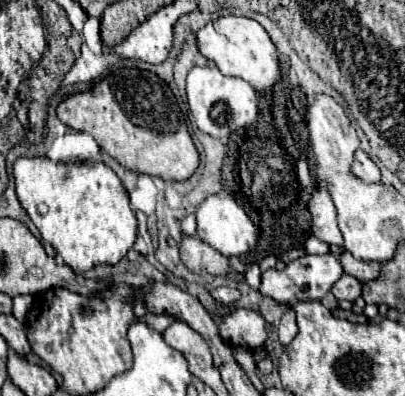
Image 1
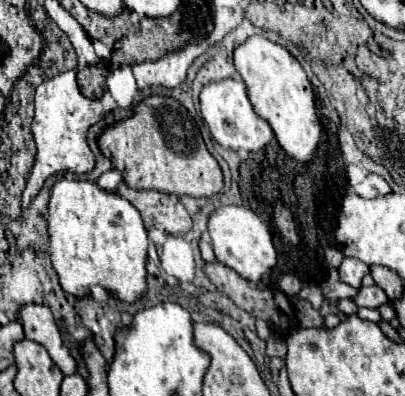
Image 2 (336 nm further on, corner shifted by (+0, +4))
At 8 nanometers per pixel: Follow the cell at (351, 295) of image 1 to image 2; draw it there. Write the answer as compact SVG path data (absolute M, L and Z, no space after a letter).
M371 286L371 288L359 288L359 294L353 298L353 302L357 306L365 306L365 308L379 308L379 306L387 304L389 298L379 286Z

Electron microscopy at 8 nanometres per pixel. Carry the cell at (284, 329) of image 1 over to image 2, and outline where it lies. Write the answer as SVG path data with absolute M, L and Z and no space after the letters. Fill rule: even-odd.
M331 270L327 282L323 284L323 294L327 296L327 300L355 298L355 292L357 292L355 288L351 288L349 284L345 284L345 282L339 278L339 272L337 272L337 270ZM333 296L335 296L335 298L333 298Z

